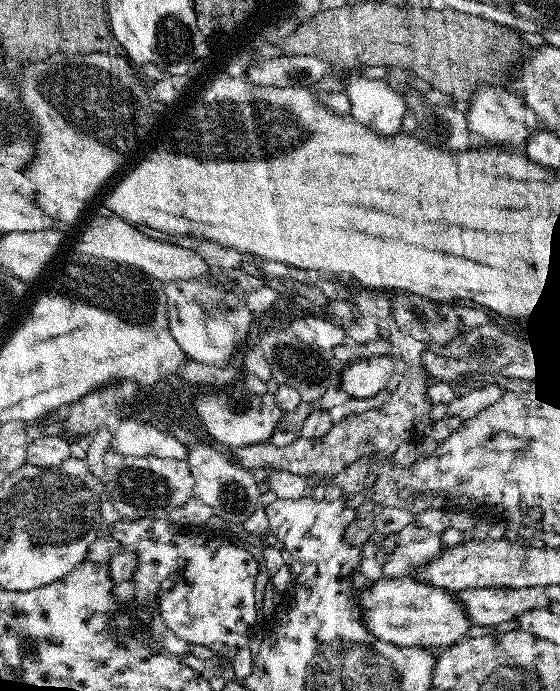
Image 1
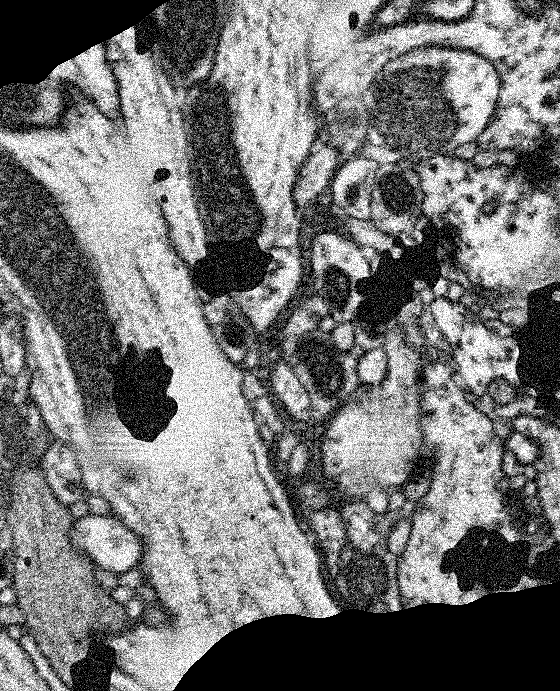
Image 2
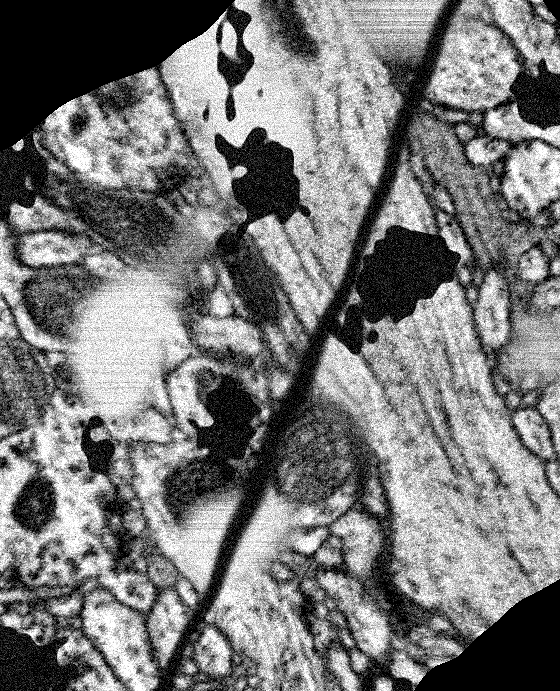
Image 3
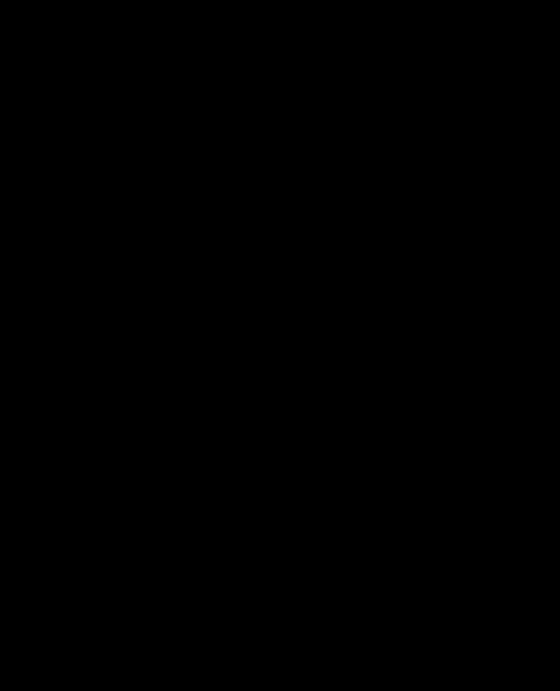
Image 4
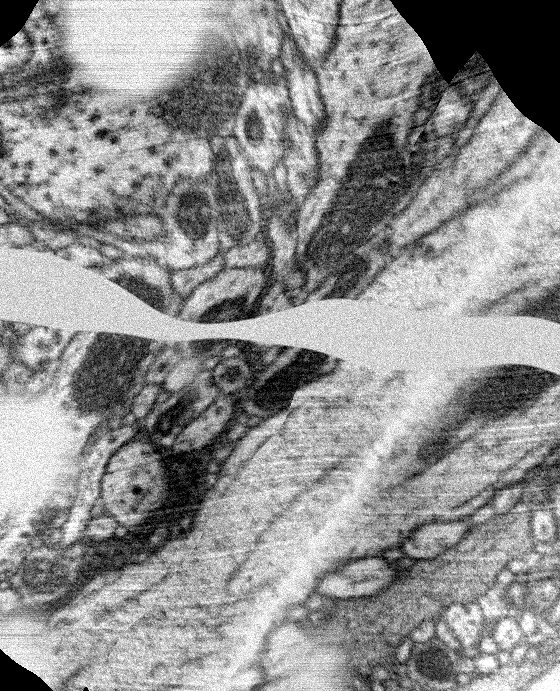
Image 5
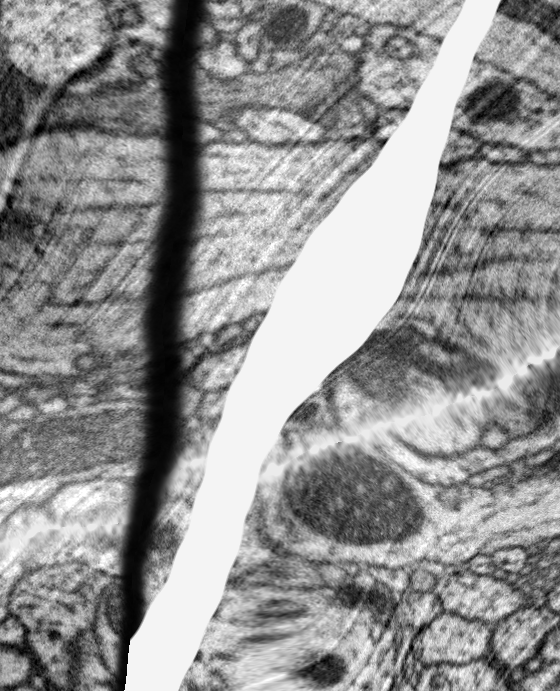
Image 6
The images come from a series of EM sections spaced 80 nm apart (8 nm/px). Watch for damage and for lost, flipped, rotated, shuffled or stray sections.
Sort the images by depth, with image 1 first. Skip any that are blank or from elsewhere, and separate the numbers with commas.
1, 2, 5, 6, 3

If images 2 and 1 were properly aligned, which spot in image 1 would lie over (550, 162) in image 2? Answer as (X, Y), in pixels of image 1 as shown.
(130, 636)

